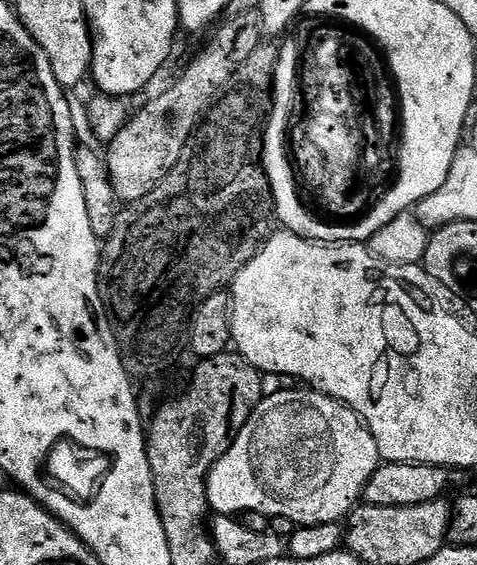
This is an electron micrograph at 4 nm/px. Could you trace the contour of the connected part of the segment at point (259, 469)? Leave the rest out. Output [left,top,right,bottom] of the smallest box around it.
[208,390,382,526]

